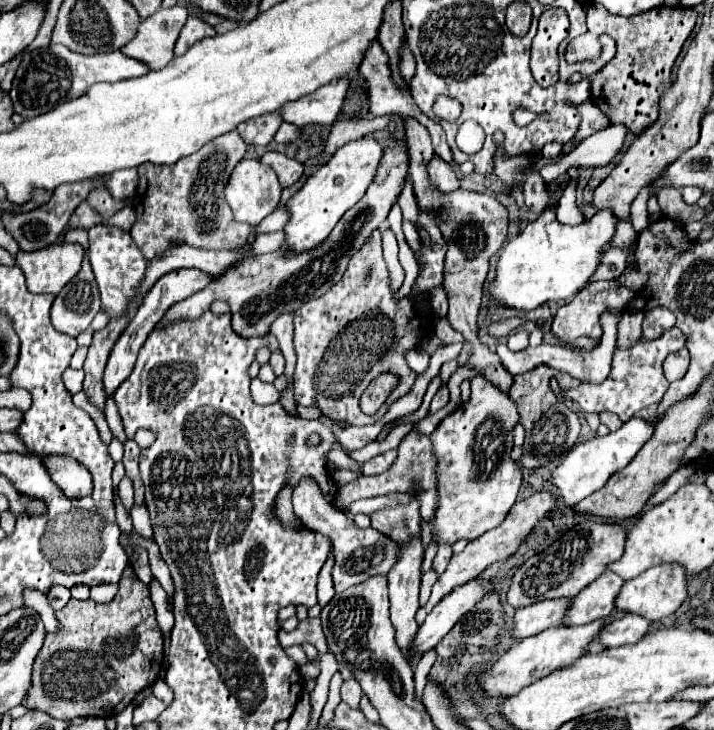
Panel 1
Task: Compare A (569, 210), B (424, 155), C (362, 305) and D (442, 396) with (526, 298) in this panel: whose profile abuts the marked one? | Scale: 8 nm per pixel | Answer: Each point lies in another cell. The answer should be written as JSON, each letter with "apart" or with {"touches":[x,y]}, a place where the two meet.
{"A":{"touches":[566,223]},"B":{"touches":[501,246]},"C":"apart","D":"apart"}

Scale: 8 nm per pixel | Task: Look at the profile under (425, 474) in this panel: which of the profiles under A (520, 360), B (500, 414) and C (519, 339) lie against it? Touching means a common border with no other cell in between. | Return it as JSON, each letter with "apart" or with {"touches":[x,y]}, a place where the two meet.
{"A":"apart","B":{"touches":[436,458]},"C":"apart"}

